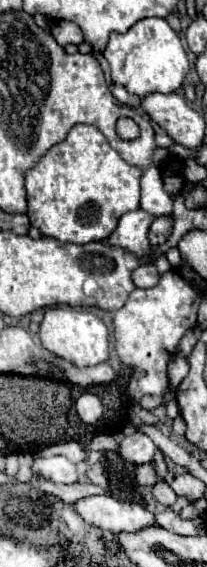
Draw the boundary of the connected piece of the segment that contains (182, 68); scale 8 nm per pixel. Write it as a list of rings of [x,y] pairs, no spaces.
[[[160,17],[140,19],[126,33],[112,33],[104,49],[104,57],[110,63],[112,81],[124,85],[138,97],[178,91],[188,75],[188,59],[180,35],[168,25],[166,19]]]

